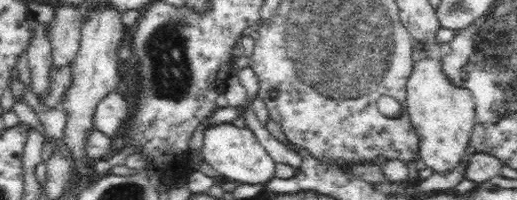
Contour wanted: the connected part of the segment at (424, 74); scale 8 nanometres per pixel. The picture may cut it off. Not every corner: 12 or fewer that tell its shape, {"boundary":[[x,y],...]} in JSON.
{"boundary":[[440,60],[414,64],[406,108],[421,166],[452,172],[477,107]]}

